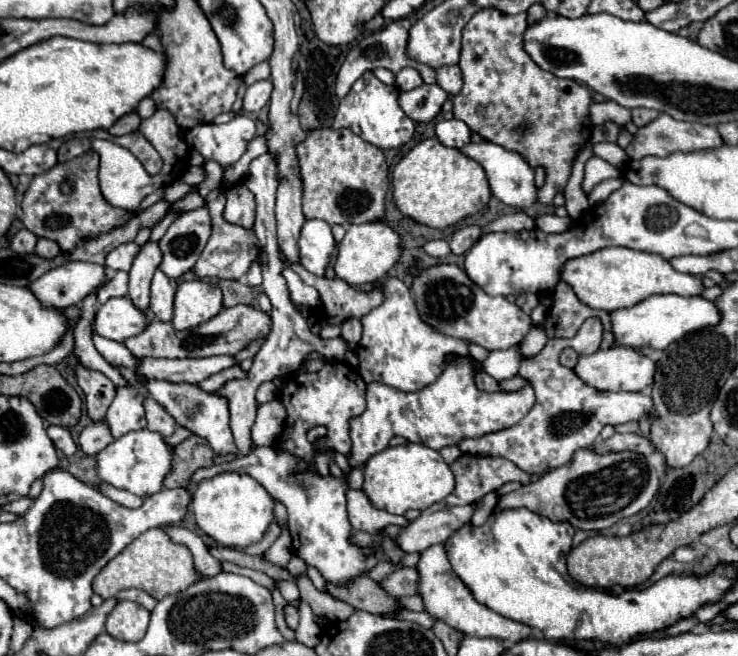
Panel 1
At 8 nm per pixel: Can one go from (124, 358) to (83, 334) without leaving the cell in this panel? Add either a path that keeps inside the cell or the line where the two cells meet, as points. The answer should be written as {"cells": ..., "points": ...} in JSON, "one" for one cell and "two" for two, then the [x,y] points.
{"cells":"two","points":[[94,332],[92,340],[94,341],[95,349],[103,356],[107,363],[119,368]]}

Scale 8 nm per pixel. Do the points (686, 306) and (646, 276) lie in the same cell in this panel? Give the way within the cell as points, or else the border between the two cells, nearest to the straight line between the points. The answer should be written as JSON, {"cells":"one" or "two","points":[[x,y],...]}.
{"cells":"two","points":[[610,312],[633,307],[633,305],[641,303],[641,301],[651,297],[651,295],[677,294],[685,297],[702,295]]}

